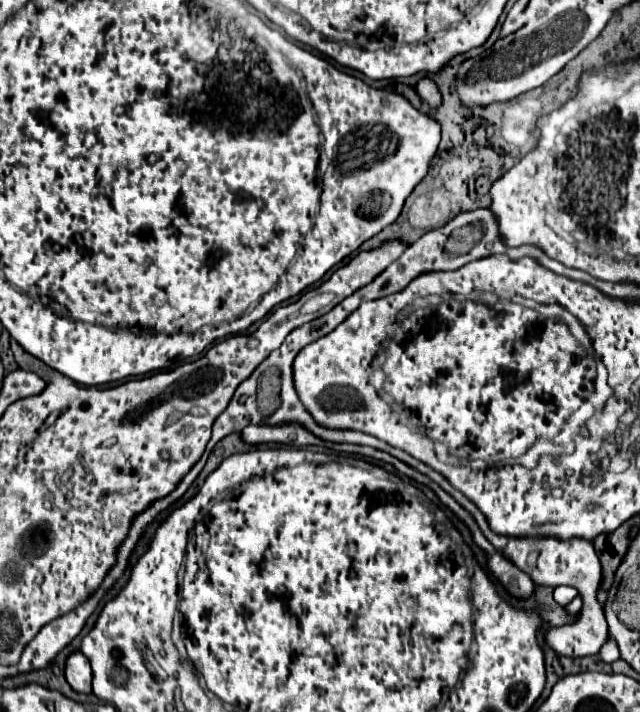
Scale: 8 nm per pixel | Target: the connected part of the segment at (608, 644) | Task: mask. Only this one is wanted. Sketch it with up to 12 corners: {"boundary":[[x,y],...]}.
{"boundary":[[608,638],[600,648],[604,662],[618,660],[618,644]]}

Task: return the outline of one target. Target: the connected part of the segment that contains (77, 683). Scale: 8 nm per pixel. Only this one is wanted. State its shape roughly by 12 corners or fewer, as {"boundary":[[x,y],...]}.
{"boundary":[[82,652],[66,658],[66,680],[76,692],[92,690],[90,662]]}

